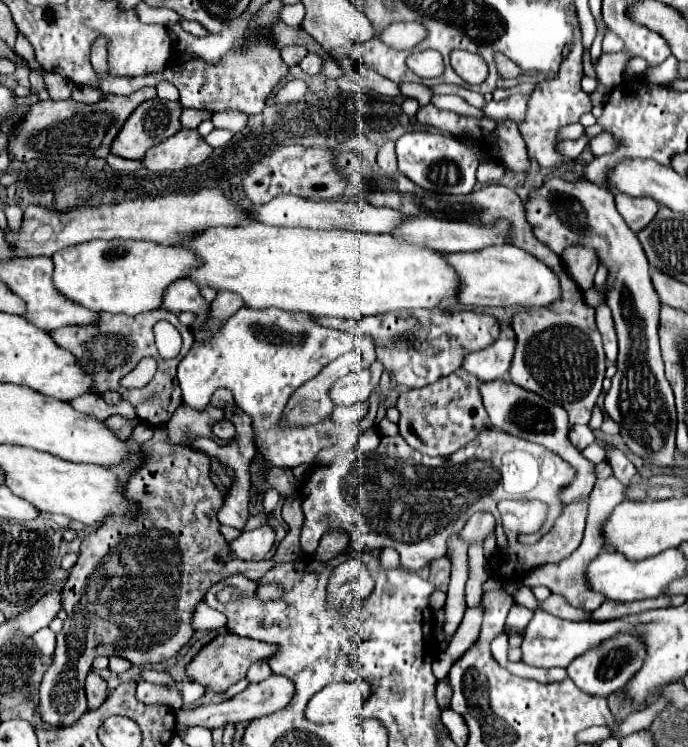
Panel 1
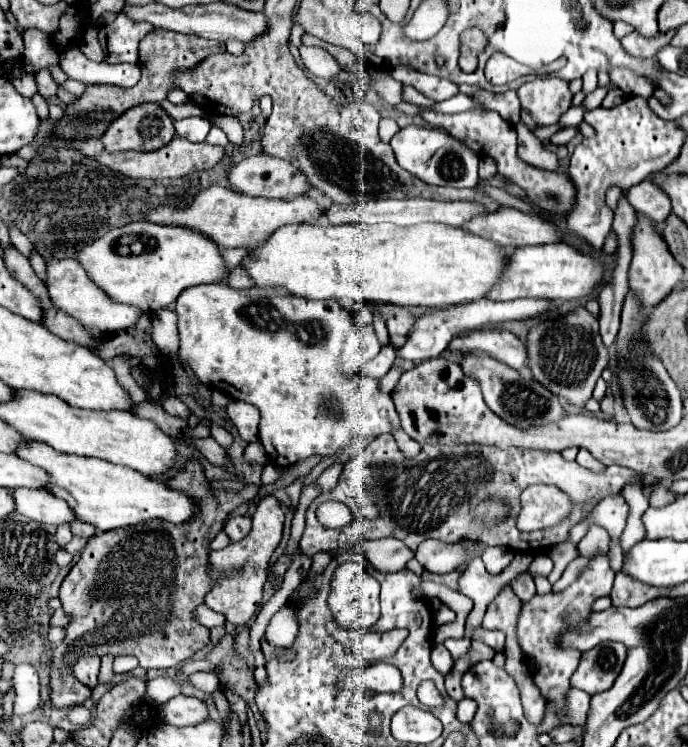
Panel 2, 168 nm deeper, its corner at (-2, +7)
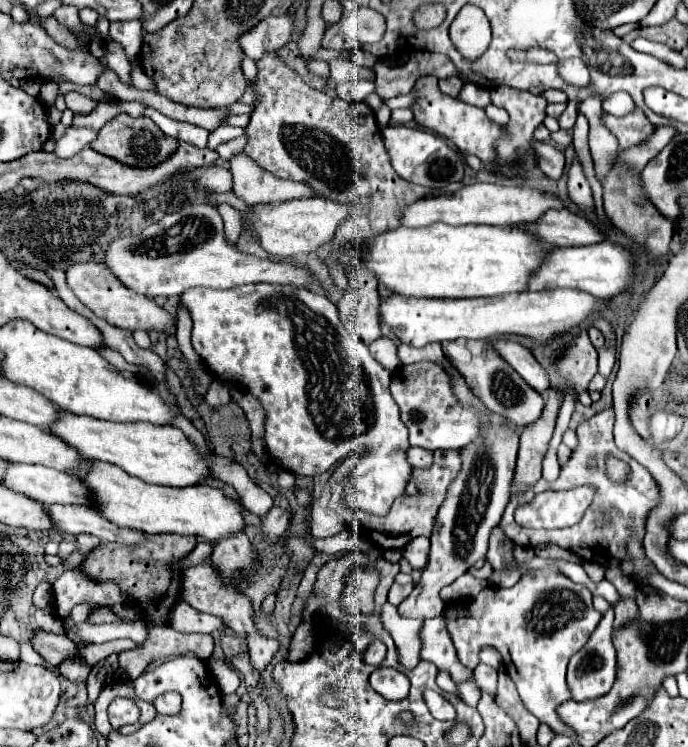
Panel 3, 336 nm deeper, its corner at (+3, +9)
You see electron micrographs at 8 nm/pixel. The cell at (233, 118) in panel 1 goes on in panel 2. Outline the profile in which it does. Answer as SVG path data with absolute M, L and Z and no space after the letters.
M216 116L216 126L226 132L232 146L242 146L244 134L242 134L242 126L240 126L240 122L236 118L232 118L232 116Z

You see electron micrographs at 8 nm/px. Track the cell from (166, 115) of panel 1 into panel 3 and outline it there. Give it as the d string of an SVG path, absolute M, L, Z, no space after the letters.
M119 114L99 130L97 138L91 142L91 148L105 154L105 156L111 156L123 164L141 168L141 166L155 166L155 164L163 162L169 154L175 152L177 140L163 134L159 130L159 126L147 116L131 118L129 114Z

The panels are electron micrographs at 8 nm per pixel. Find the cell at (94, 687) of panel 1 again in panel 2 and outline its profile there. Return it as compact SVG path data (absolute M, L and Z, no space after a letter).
M80 656L78 662L72 666L72 674L88 688L94 688L98 684L98 670L100 656Z

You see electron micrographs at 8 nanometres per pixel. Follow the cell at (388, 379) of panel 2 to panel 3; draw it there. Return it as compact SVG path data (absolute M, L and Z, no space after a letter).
M431 344L425 348L413 348L413 346L399 346L397 352L401 364L409 362L419 362L419 360L431 360L431 362L441 362L451 378L453 378L453 388L457 392L457 398L465 406L475 406L477 410L483 412L485 422L489 422L489 428L493 434L487 434L479 438L475 444L469 444L461 450L463 458L463 468L459 476L451 482L449 494L439 508L437 514L437 526L431 536L431 552L429 552L429 562L425 566L425 572L419 580L419 584L413 588L411 596L399 604L399 614L405 618L433 618L443 612L443 600L439 598L439 590L447 584L451 584L455 578L465 574L477 560L485 558L487 548L489 548L489 534L495 526L499 526L499 520L505 512L505 506L509 502L511 494L511 482L515 474L515 460L517 460L517 448L519 448L519 438L513 434L503 434L501 428L507 424L503 416L491 414L467 388L463 376L445 360L441 352L441 344Z

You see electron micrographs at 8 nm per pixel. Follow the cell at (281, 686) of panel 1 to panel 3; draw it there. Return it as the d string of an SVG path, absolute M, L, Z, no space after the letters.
M167 692L159 698L155 698L153 706L157 708L159 714L179 714L181 712L181 696L177 692Z

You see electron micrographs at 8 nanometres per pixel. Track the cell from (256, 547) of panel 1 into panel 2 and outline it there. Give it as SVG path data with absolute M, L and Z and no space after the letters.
M266 494L252 516L250 534L238 544L230 544L222 550L210 552L208 572L216 580L216 584L206 594L204 602L214 612L222 612L226 620L228 620L228 614L234 614L232 616L234 626L248 624L248 620L258 612L262 604L262 588L264 588L264 582L268 580L270 556L274 554L274 550L282 540L282 528L284 528L284 512L280 508L280 502L276 500L274 494Z

